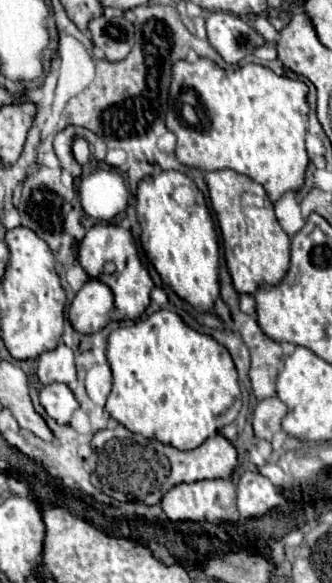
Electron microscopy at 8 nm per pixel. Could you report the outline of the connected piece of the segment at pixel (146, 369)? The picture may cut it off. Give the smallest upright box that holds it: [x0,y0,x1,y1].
[106,309,240,451]

